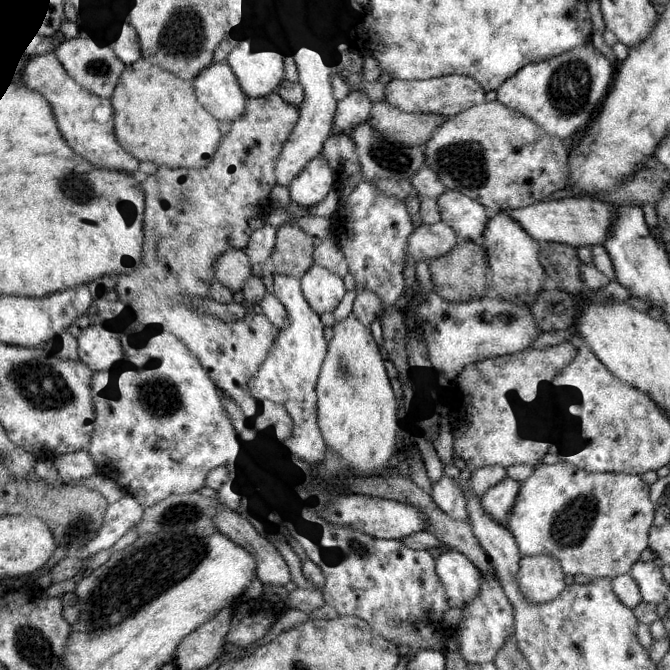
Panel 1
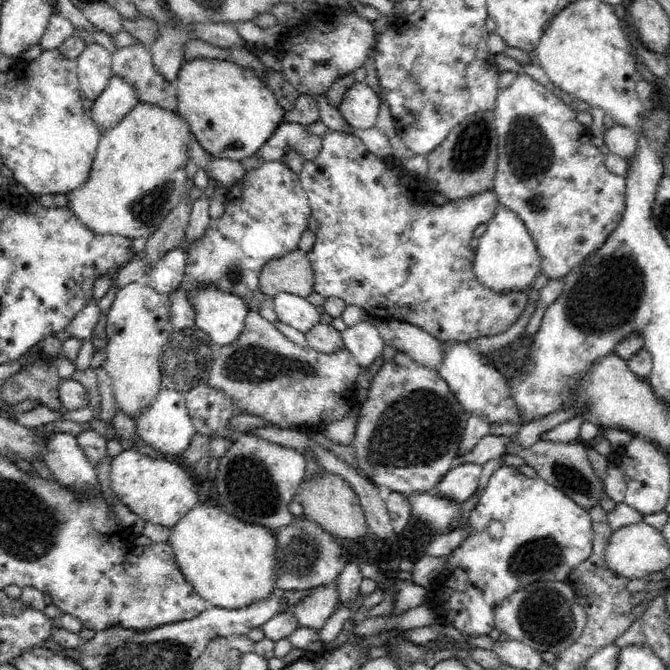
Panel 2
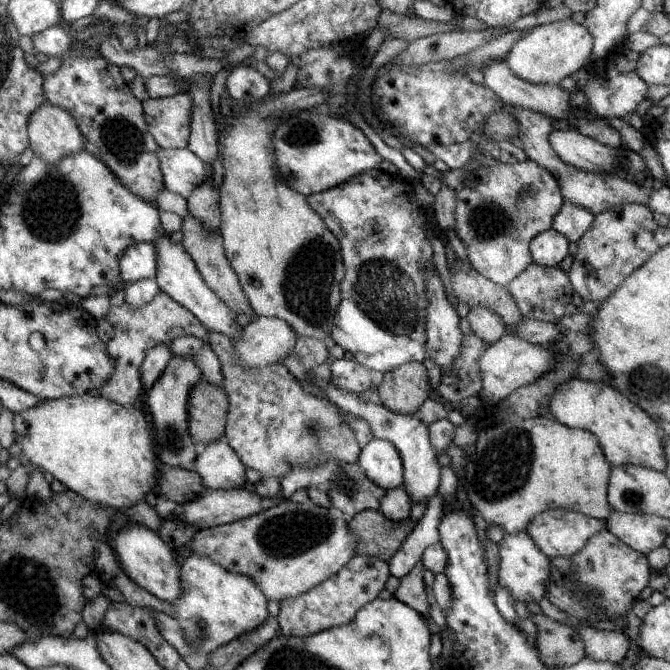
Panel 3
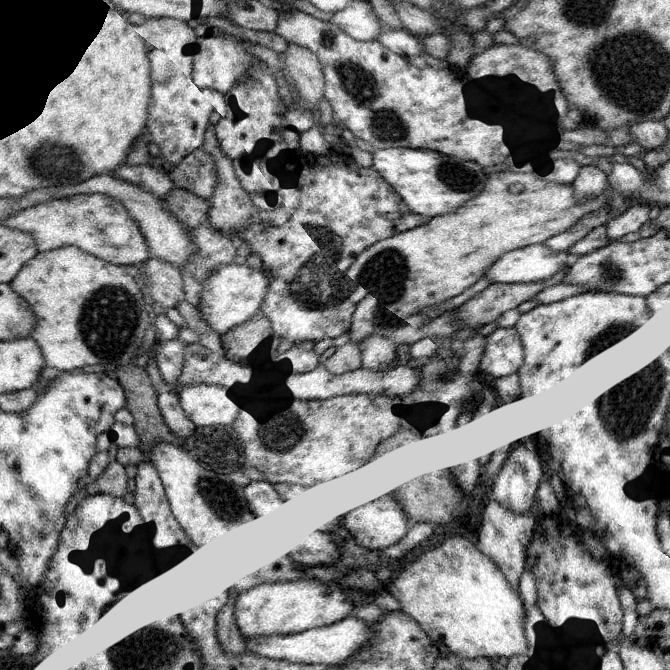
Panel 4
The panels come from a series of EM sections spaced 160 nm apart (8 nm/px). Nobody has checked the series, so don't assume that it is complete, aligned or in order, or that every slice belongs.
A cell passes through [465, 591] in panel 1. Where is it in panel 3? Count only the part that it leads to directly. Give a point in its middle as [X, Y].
[182, 171]

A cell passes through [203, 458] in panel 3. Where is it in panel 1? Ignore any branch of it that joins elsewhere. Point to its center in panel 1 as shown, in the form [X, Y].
[467, 217]

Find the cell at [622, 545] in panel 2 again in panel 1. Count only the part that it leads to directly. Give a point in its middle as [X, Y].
[540, 578]

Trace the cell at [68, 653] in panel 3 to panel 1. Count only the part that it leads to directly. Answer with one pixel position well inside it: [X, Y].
[629, 13]

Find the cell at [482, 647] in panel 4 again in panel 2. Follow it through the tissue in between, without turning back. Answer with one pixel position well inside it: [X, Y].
[232, 566]

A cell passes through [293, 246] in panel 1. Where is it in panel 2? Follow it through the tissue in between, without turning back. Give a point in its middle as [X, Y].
[293, 276]

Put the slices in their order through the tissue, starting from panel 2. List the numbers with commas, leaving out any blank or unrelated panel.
2, 4, 3, 1

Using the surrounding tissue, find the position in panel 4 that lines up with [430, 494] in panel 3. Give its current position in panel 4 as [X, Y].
[151, 394]

